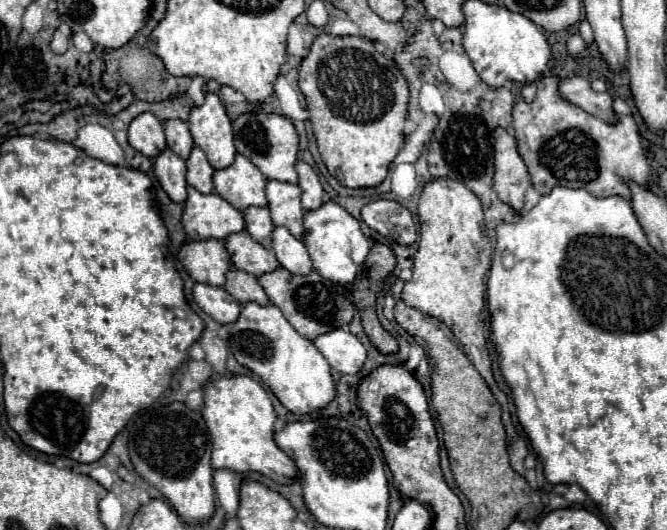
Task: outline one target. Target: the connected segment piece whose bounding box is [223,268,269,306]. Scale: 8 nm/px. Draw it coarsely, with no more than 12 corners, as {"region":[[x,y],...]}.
{"region":[[229,270],[223,286],[237,302],[269,304],[255,276]]}

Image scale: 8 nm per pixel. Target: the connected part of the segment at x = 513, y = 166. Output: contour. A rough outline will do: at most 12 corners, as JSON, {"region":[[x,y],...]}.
{"region":[[495,130],[499,198],[523,210],[531,184],[511,130]]}

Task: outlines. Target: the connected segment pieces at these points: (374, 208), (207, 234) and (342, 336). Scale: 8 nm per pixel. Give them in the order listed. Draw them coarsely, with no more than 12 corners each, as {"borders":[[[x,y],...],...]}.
{"borders":[[[377,200],[361,218],[383,238],[413,246],[413,214],[393,200]],[[189,186],[189,240],[225,240],[245,230],[243,212],[217,192]],[[343,328],[319,336],[315,346],[341,374],[357,374],[365,346]]]}

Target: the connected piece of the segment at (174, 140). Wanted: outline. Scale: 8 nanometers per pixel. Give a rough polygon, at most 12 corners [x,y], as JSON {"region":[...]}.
{"region":[[163,122],[167,146],[183,160],[195,148],[185,122]]}

